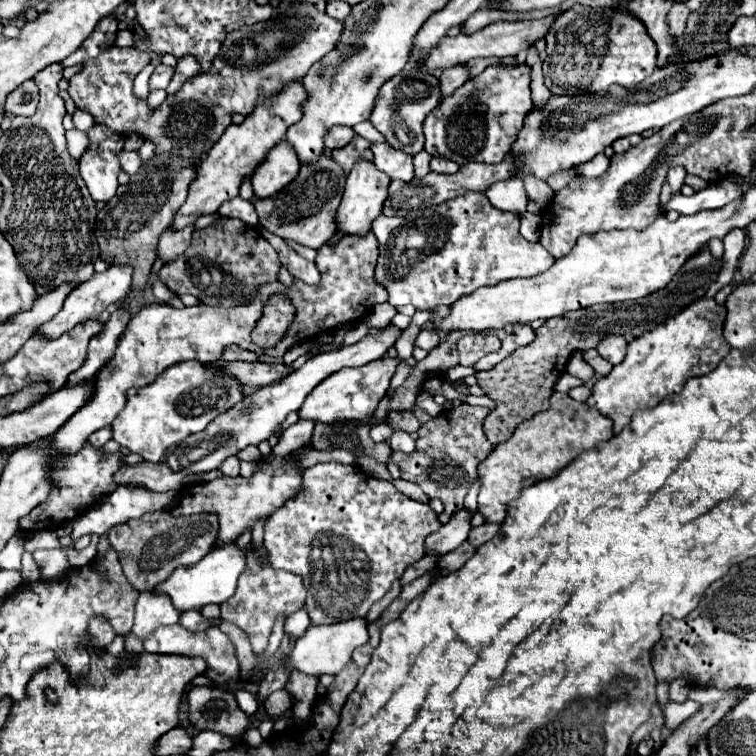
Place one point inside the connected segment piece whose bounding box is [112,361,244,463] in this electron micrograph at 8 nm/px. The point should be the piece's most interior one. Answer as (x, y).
(183, 399)

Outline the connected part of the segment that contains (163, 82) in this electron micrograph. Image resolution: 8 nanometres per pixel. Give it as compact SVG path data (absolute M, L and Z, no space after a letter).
M162 63L156 65L156 71L150 77L150 89L166 89L172 75L174 75L174 67L168 67Z

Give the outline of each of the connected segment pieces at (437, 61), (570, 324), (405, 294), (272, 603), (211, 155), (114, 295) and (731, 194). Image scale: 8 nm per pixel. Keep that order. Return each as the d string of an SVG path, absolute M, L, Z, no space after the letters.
M548 15L544 19L532 19L532 21L514 21L514 23L508 23L508 21L496 21L496 23L490 23L486 25L484 29L472 33L472 35L458 35L458 37L446 37L436 49L430 51L428 59L426 59L426 69L434 71L434 69L446 69L446 67L454 67L456 63L466 63L474 57L516 57L520 51L524 49L530 49L538 39L544 39L554 23L556 15Z
M702 249L698 255L690 257L682 265L682 269L676 273L674 281L668 287L664 287L640 301L594 305L588 309L570 311L562 317L548 319L540 329L536 329L534 343L528 343L528 345L516 349L490 371L476 373L478 385L482 387L484 395L490 397L492 401L496 401L496 409L490 411L484 421L484 433L486 433L488 441L492 445L506 441L522 421L532 419L534 413L548 409L548 399L554 391L554 385L556 385L558 377L566 371L566 363L574 351L588 351L592 347L598 347L598 343L608 335L640 337L642 333L652 331L654 327L664 323L670 315L672 317L678 315L686 305L704 297L710 283L716 281L718 271L720 271L720 261L714 261L710 257L710 251Z
M478 191L416 211L412 217L380 215L372 223L372 233L380 241L374 279L388 291L388 303L394 307L410 303L416 309L436 309L484 285L544 273L554 257L540 243L526 241L518 227L516 213L496 209Z
M248 551L246 569L238 579L238 589L232 599L228 599L224 605L220 605L220 609L222 609L222 619L242 627L248 633L254 653L260 655L266 649L268 637L272 633L272 627L274 627L278 615L288 617L288 615L300 611L304 607L304 599L306 599L306 589L304 589L300 577L296 577L294 573L288 573L288 571L270 569L270 567L262 565L252 555L252 551Z
M296 81L296 85L288 85L284 93L260 101L260 105L256 105L256 109L244 119L244 123L230 125L220 141L208 151L208 157L204 157L204 161L200 161L200 165L196 167L196 177L188 187L188 199L176 211L176 219L170 227L174 231L180 231L192 225L200 215L216 213L224 201L236 197L242 179L250 177L254 167L264 161L266 153L284 139L286 129L300 121L300 101L304 101L304 89L300 89L300 83Z
M108 267L104 273L96 273L90 281L86 281L84 285L78 285L74 291L70 291L64 305L62 305L62 309L56 313L56 317L50 319L48 323L40 325L34 331L34 335L38 335L44 341L56 341L60 335L68 333L78 323L84 323L88 319L98 319L100 313L110 303L116 303L116 301L126 297L126 293L130 291L130 283L132 283L132 269L130 267Z
M724 179L724 181L710 183L706 189L696 191L690 197L678 193L668 203L668 209L678 211L680 215L692 215L692 213L698 213L704 209L716 209L720 205L728 205L732 201L738 201L740 197L742 197L740 185L730 181L730 179Z

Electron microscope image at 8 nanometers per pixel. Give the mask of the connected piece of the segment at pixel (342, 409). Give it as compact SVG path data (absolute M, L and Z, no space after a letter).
M378 359L356 369L340 369L332 373L310 391L304 405L298 409L298 417L326 425L336 421L368 421L376 411L380 397L386 393L396 365L398 359Z

